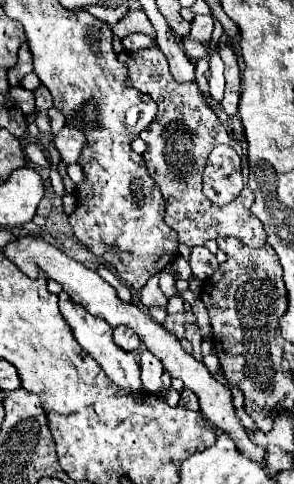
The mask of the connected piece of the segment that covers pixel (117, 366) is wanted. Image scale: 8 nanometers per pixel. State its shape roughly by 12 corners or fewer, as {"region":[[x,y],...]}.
{"region":[[60,292],[58,306],[78,344],[128,392],[146,392],[134,354],[112,326]]}

